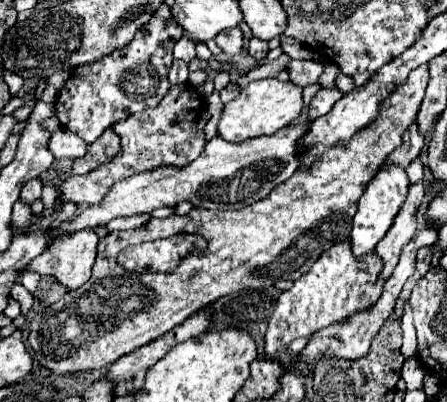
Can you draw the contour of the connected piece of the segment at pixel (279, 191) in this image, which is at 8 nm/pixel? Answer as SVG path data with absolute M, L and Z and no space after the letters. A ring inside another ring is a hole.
M417 67L411 71L407 81L399 85L391 97L389 105L387 99L379 111L379 119L365 127L349 141L349 145L337 145L327 151L321 159L317 159L307 171L295 171L291 179L275 187L265 199L241 209L241 211L209 211L203 207L193 207L187 215L171 215L165 219L151 219L147 225L129 231L113 231L99 243L97 261L93 265L91 279L83 283L83 287L69 291L63 299L53 303L43 315L35 315L31 321L29 343L37 353L37 359L43 367L51 369L53 373L75 373L75 371L91 371L103 369L115 363L121 355L135 351L137 347L157 339L159 335L171 331L175 325L183 323L187 317L197 313L199 309L207 307L209 303L217 301L223 295L239 293L243 289L263 289L275 285L279 279L299 279L311 269L311 263L323 255L323 251L331 249L335 243L347 241L351 233L353 215L357 211L357 203L373 179L379 173L381 165L385 163L387 155L403 143L403 133L415 123L419 113L419 103L423 101L423 91L427 87L429 67ZM175 233L197 233L207 239L209 249L205 253L195 253L181 261L181 265L171 275L143 275L143 273L129 273L117 265L117 255L123 247L131 243L153 241L161 237L171 237Z

